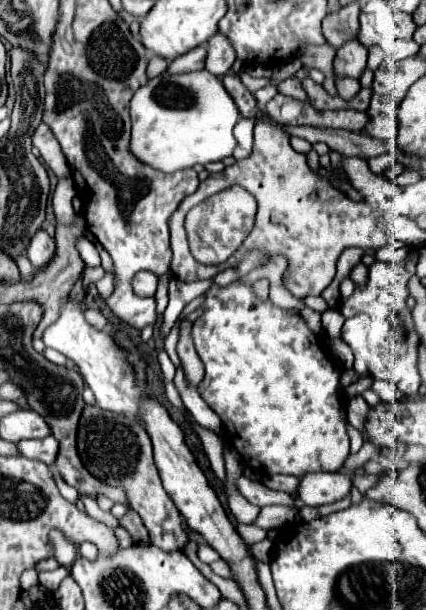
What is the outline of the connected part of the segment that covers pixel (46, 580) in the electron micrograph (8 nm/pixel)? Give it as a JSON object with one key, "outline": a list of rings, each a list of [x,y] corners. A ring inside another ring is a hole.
{"outline":[[[60,567],[60,569],[56,569],[56,571],[40,571],[40,583],[42,583],[44,587],[48,587],[50,591],[56,591],[58,585],[60,585],[60,581],[62,581],[66,575],[68,575],[68,569],[66,569],[66,567]]]}

